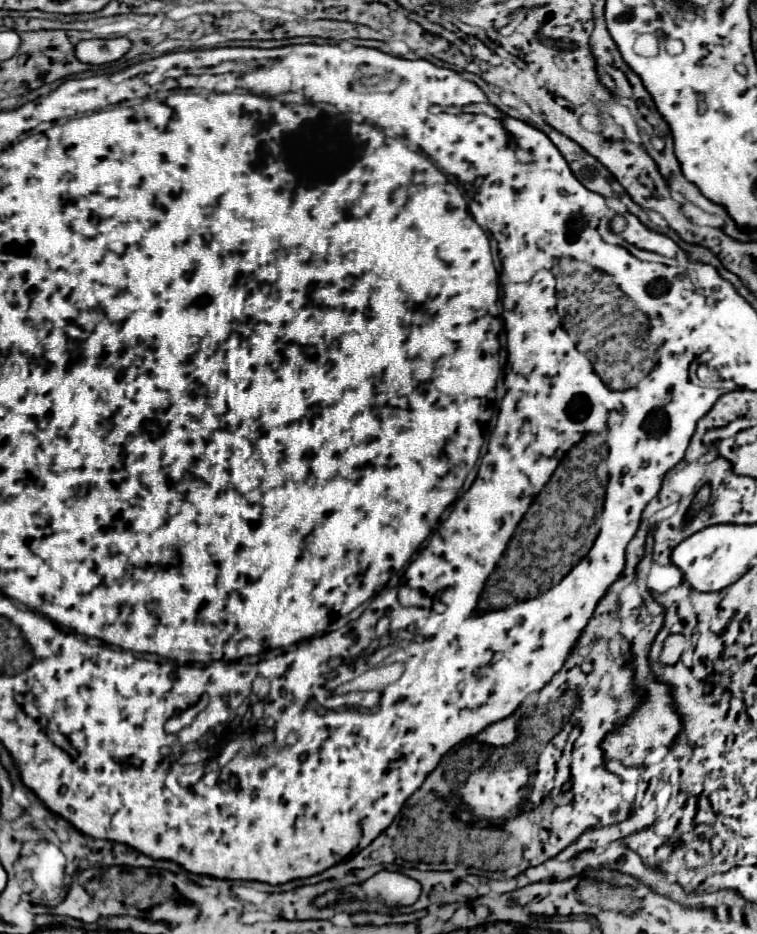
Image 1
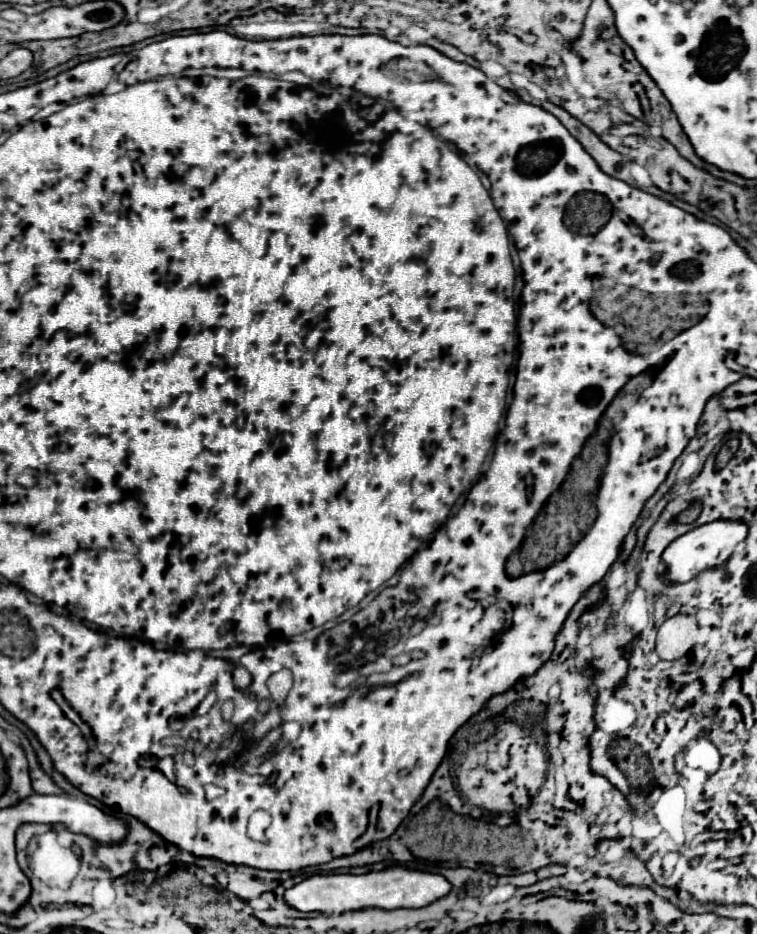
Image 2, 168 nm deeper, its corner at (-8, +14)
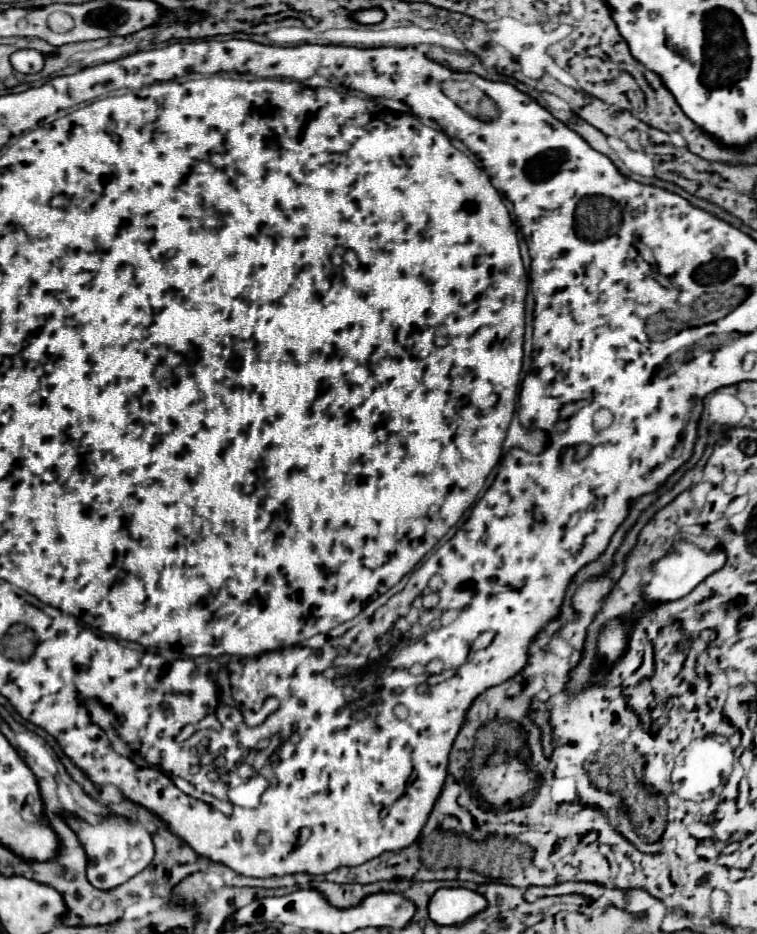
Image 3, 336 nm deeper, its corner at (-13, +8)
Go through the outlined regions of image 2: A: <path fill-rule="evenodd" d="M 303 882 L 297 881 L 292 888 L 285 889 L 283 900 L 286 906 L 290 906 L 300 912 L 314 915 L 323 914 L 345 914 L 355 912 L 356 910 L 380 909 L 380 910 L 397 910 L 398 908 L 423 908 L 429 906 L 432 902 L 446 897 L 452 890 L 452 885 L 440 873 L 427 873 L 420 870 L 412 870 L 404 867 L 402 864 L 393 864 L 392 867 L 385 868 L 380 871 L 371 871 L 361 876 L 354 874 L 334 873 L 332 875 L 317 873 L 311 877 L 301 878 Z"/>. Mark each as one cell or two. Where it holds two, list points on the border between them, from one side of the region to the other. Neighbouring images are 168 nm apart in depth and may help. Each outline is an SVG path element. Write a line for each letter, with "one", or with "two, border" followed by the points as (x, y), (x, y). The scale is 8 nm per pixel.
A: one

